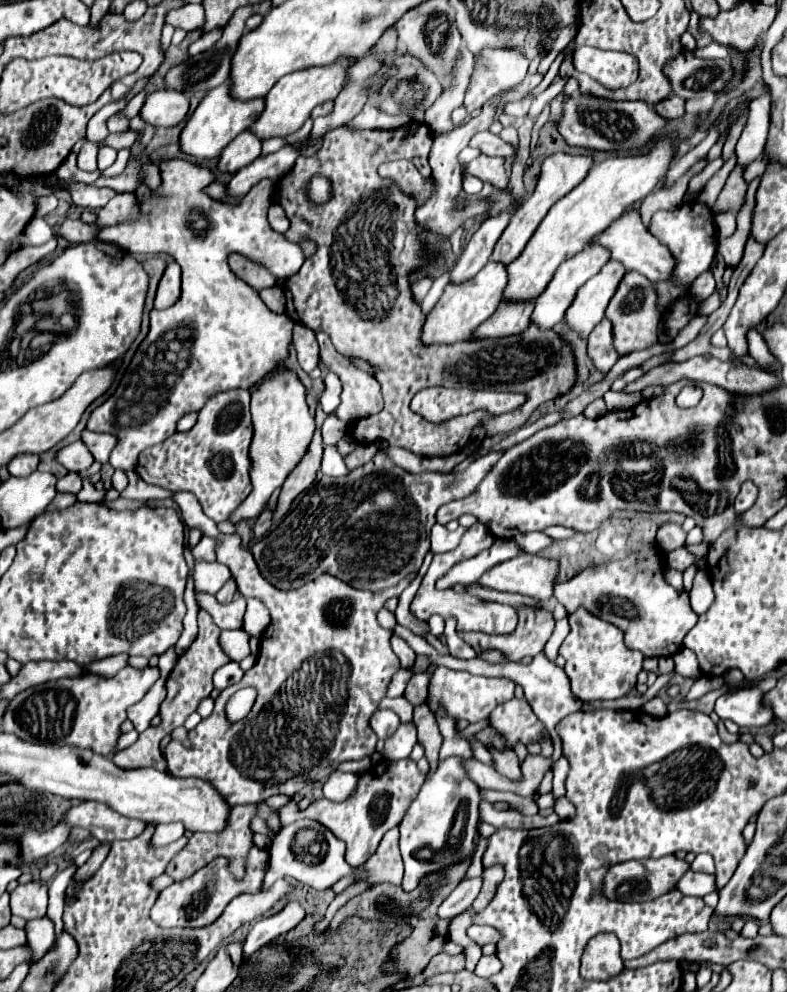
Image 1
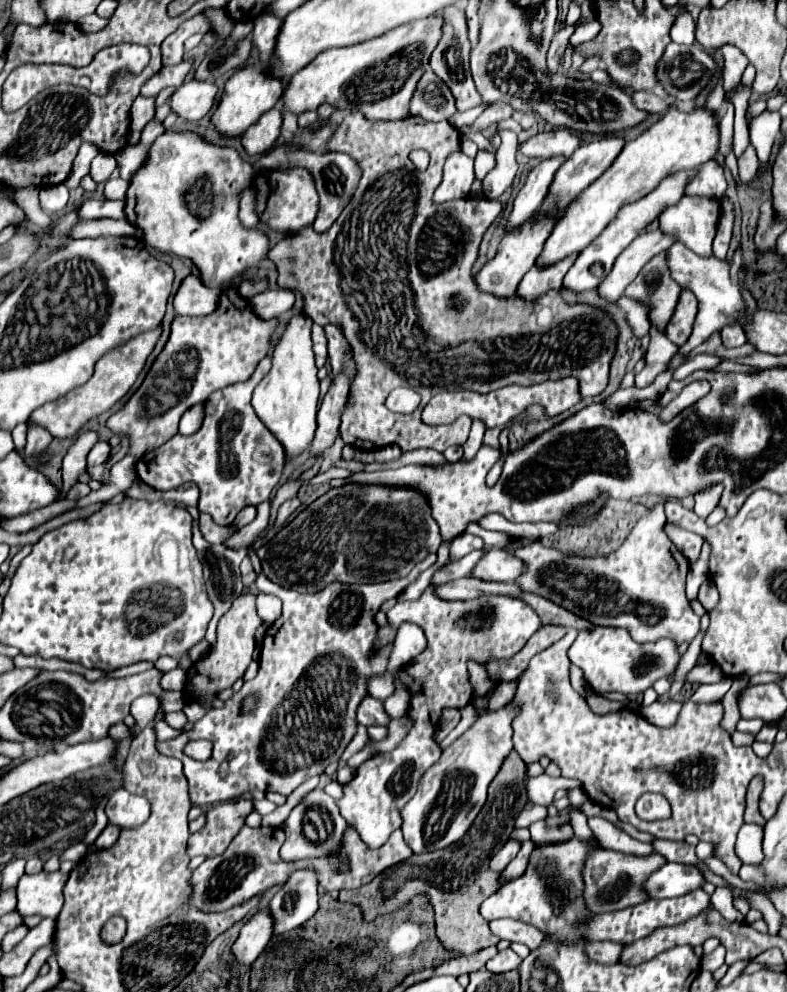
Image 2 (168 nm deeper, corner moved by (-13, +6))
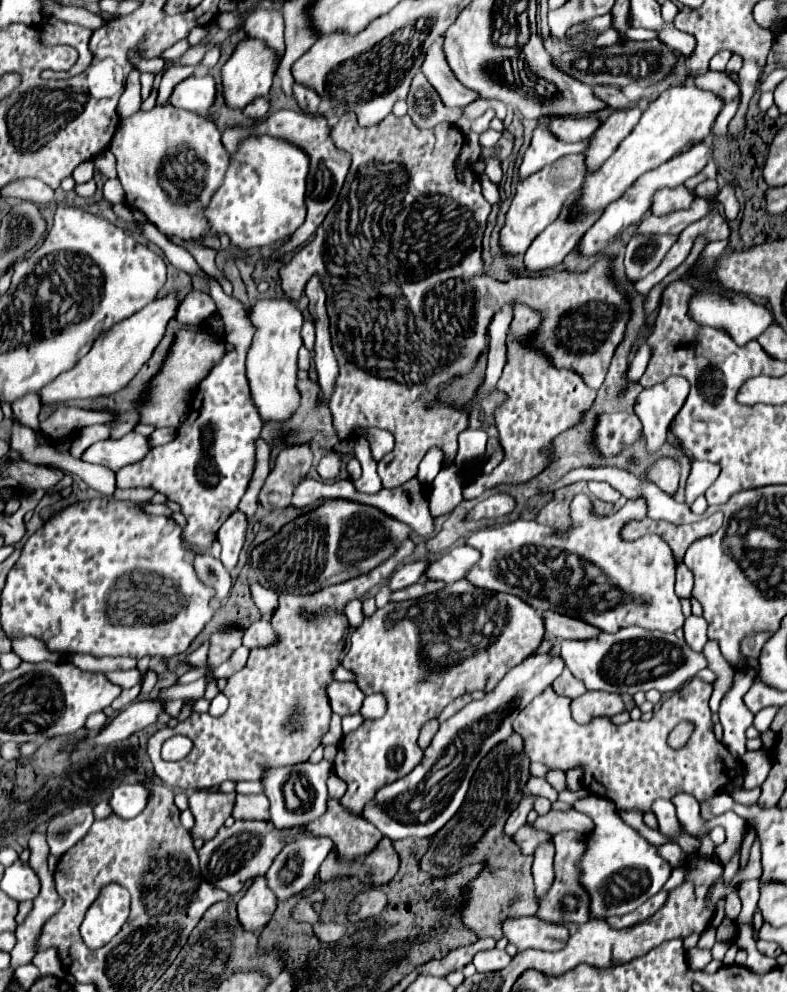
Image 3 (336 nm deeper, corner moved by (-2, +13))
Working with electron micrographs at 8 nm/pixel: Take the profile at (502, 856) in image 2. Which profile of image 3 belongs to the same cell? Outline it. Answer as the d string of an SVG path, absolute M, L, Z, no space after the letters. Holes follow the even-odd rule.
M525 796L525 798L519 802L519 806L511 812L511 816L509 816L507 824L505 824L505 832L507 832L507 836L515 834L515 832L517 832L517 830L527 822L527 814L531 812L533 802L535 802L533 796Z

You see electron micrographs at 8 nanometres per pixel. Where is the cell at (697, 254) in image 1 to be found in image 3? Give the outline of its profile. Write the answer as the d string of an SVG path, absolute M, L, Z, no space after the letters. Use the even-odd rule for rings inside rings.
M677 186L677 188L661 188L659 192L655 192L653 202L651 202L651 212L655 216L663 216L671 210L677 208L687 208L687 204L691 204L691 200L695 200L693 192L685 186Z

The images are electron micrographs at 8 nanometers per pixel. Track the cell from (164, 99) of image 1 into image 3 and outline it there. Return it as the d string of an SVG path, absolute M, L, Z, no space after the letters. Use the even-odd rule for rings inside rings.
M191 76L179 82L171 94L171 104L195 114L207 114L215 102L215 80L211 76Z

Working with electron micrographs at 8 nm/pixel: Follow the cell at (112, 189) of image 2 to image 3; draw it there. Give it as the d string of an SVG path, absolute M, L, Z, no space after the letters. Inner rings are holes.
M107 180L103 186L103 196L105 200L109 200L111 204L123 204L123 186L119 184L119 180Z

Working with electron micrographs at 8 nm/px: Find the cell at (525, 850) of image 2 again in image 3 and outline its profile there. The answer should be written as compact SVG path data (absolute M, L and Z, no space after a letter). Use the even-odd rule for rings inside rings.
M525 824L523 828L519 828L519 832L515 834L515 842L523 848L523 852L533 854L537 850L537 846L541 844L551 844L553 842L553 834L543 832L543 830L535 830L533 826Z

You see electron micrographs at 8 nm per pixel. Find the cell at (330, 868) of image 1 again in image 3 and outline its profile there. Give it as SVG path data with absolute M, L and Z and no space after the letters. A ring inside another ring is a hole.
M321 760L317 764L303 762L297 766L265 766L263 768L263 794L271 802L271 822L275 828L293 828L303 826L315 818L319 818L325 812L325 802L329 798L327 794L327 778L333 774L333 764L329 760Z

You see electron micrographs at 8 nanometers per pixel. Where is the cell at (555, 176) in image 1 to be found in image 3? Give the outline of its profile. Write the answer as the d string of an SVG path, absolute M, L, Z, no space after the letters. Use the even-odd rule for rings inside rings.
M641 106L627 108L627 110L615 110L609 114L609 118L595 132L595 138L591 140L585 152L585 164L589 172L595 172L617 150L619 142L635 128L641 114L643 114Z

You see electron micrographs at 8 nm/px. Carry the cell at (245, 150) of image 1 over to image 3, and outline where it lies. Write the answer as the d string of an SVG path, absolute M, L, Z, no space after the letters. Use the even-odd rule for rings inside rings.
M261 96L261 98L255 98L251 104L247 104L245 108L243 108L243 114L245 116L251 116L251 118L261 118L261 116L265 116L267 112L269 112L269 98L265 98L265 96Z

